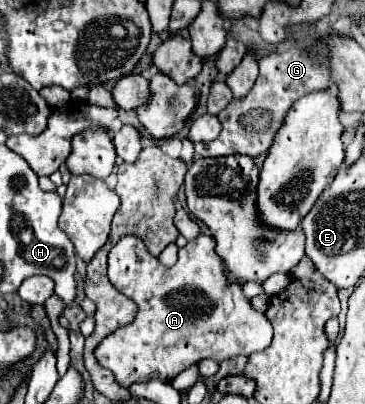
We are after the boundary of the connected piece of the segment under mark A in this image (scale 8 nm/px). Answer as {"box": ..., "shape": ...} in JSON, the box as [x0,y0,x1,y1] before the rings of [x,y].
{"box":[94,233,272,387],"shape":[[[204,233],[178,249],[178,261],[172,267],[164,267],[156,257],[152,257],[146,245],[136,241],[134,235],[124,235],[108,255],[108,277],[120,293],[130,295],[130,299],[138,305],[136,319],[130,325],[106,335],[94,349],[98,365],[110,369],[122,387],[150,379],[170,383],[180,371],[188,369],[200,359],[222,361],[236,355],[250,357],[256,351],[264,351],[272,343],[272,325],[268,317],[250,305],[250,299],[242,293],[240,285],[234,283],[232,289],[224,275],[224,263],[214,251],[212,237]]]}

